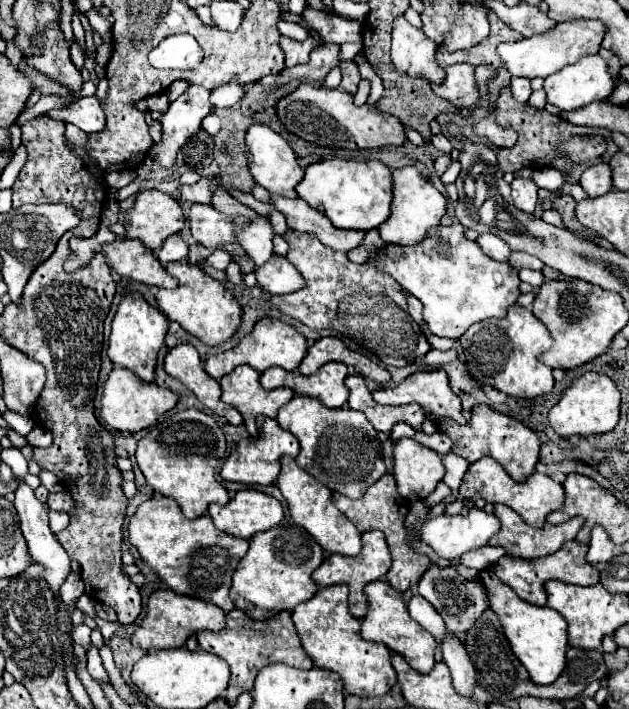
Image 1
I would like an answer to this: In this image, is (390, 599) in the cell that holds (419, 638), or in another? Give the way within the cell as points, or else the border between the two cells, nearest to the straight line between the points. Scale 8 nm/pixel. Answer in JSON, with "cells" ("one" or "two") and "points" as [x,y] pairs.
{"cells":"one","points":[[401,620]]}

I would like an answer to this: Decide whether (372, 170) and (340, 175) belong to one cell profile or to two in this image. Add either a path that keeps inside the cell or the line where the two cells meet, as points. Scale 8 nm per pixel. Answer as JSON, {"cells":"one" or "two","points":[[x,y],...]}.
{"cells":"one","points":[[354,185]]}

